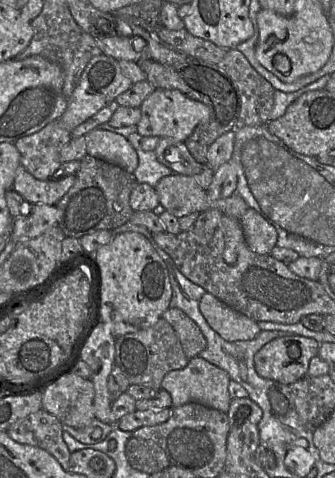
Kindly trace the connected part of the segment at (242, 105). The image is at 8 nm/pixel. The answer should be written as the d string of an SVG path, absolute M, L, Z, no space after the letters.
M235 48L226 51L218 63L186 58L172 65L153 60L136 62L146 75L146 81L155 89L178 90L186 97L201 102L210 110L209 119L198 125L184 141L193 158L207 163L209 146L221 135L245 126L267 125L274 105L276 89L250 65L246 57Z

